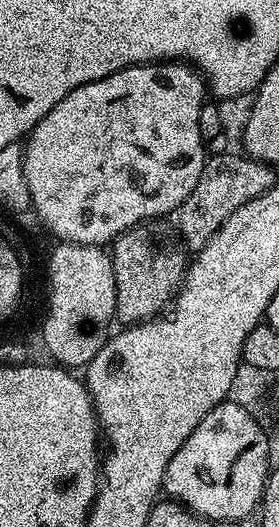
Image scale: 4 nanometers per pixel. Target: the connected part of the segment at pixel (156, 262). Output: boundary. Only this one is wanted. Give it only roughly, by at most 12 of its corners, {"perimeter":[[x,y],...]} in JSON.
{"perimeter":[[149,226],[112,244],[116,315],[126,325],[175,294],[187,256]]}

